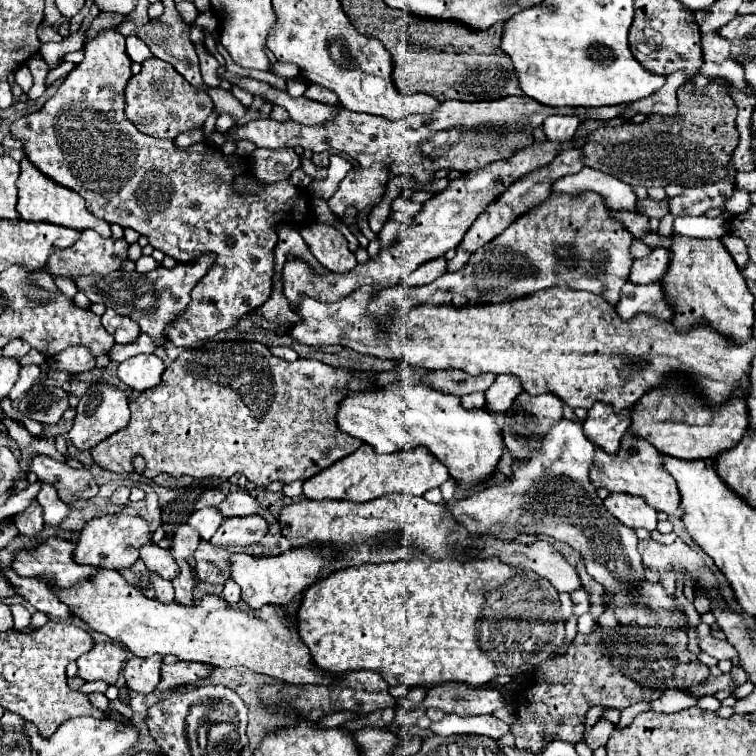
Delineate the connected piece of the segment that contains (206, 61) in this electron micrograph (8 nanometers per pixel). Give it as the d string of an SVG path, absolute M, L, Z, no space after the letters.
M198 54L200 56L200 68L202 68L202 76L204 76L204 82L208 82L208 86L214 86L218 84L218 60L214 56L208 56L208 54Z

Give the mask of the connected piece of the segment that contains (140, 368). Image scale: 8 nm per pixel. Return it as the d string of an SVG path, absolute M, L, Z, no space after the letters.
M138 354L128 358L118 366L118 378L134 388L134 390L148 390L156 386L166 370L166 364L156 354Z

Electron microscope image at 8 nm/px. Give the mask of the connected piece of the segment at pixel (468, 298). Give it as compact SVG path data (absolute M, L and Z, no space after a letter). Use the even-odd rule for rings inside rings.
M552 192L542 204L518 216L500 236L478 248L460 272L456 270L456 274L444 274L426 286L390 286L368 306L368 314L384 318L384 314L390 314L394 308L412 308L418 304L462 306L468 302L502 302L506 298L526 296L552 286L590 290L606 298L610 304L616 304L634 262L630 254L632 242L634 236L612 216L612 210L602 206L602 198L598 198L598 194L570 196ZM558 244L574 246L578 258L576 266L560 262L554 256L554 248Z

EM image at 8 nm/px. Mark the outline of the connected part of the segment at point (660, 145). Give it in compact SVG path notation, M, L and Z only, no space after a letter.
M712 78L702 90L694 82L686 82L678 90L678 106L684 106L684 114L674 118L662 118L650 114L642 124L624 122L622 126L608 128L608 140L596 140L588 136L582 152L584 166L604 170L630 186L668 186L678 184L694 188L720 180L726 174L730 154L738 146L736 130L736 104L728 94L730 84Z

